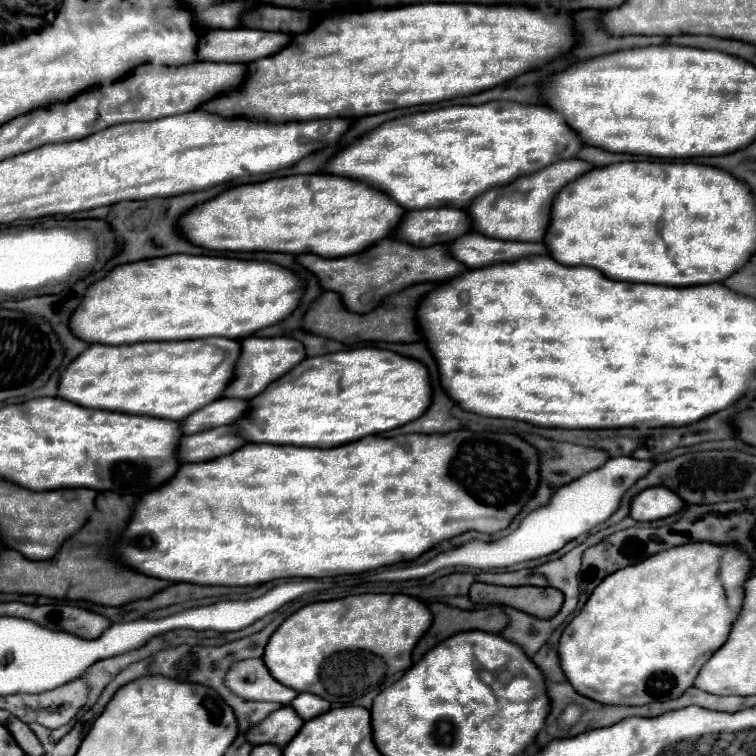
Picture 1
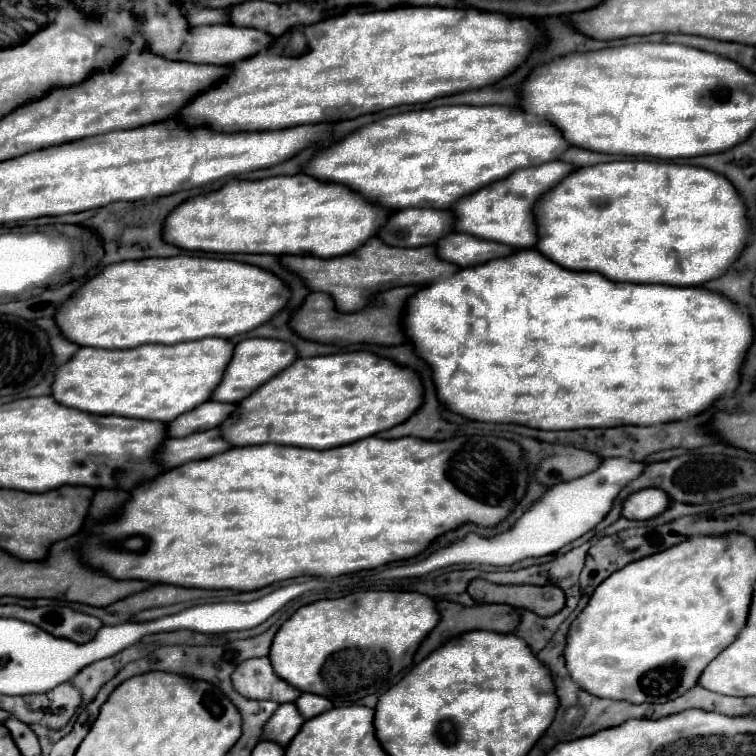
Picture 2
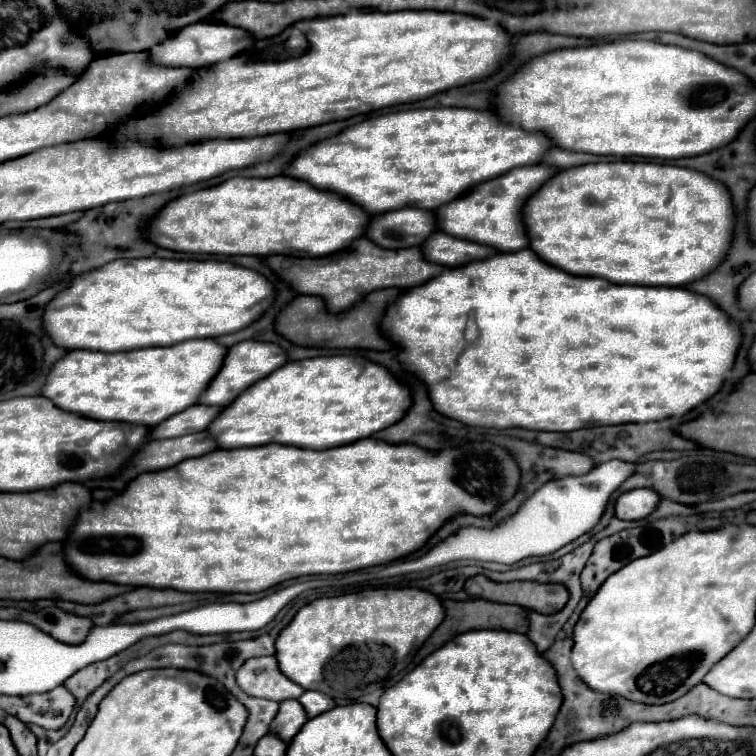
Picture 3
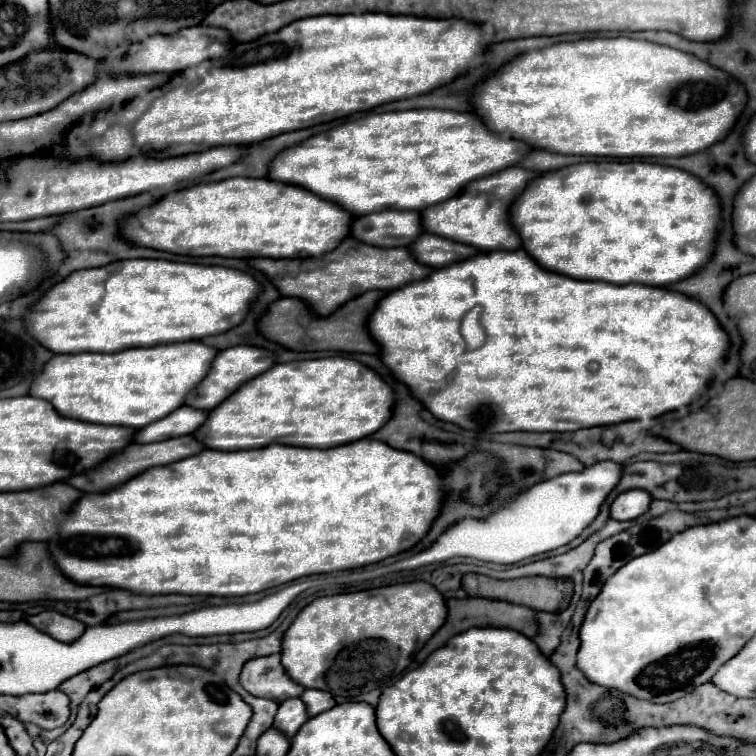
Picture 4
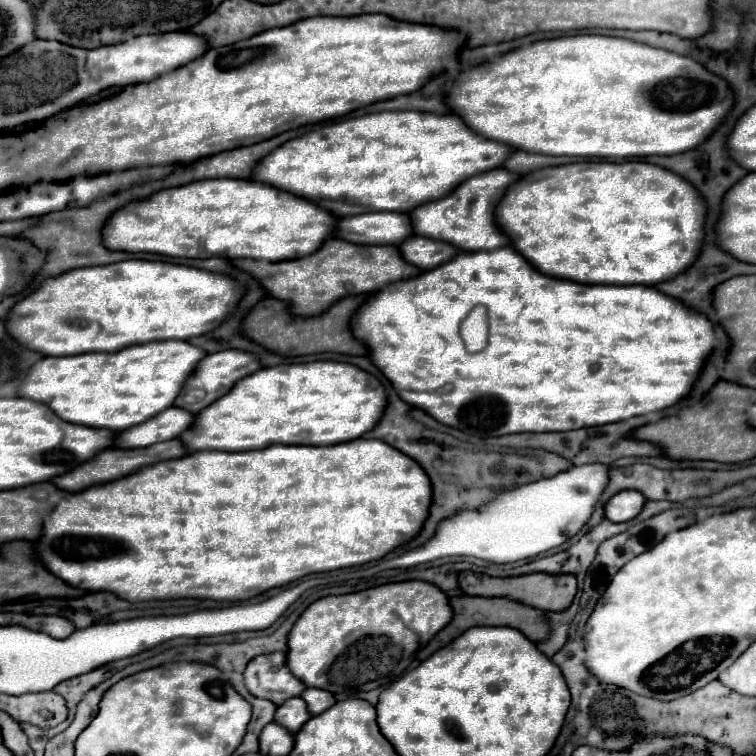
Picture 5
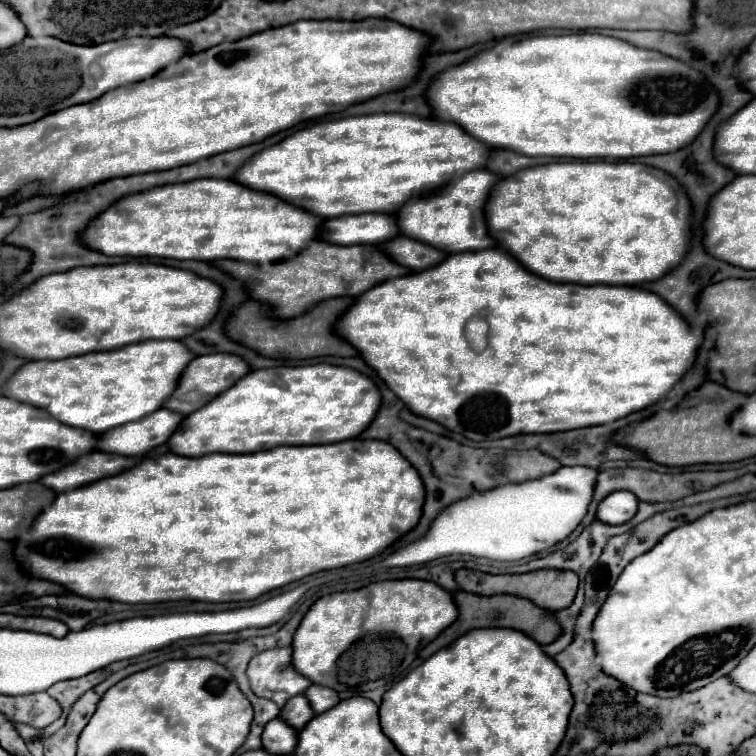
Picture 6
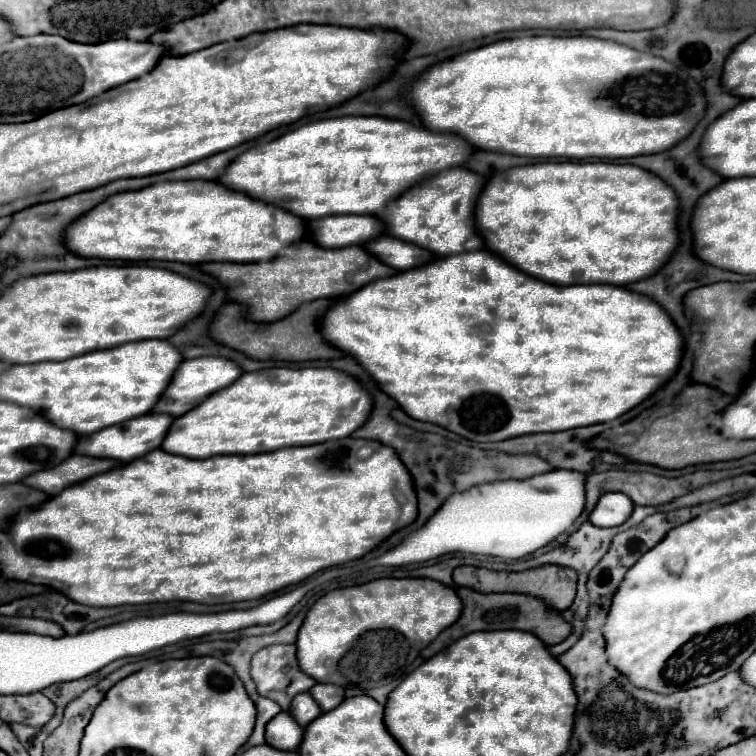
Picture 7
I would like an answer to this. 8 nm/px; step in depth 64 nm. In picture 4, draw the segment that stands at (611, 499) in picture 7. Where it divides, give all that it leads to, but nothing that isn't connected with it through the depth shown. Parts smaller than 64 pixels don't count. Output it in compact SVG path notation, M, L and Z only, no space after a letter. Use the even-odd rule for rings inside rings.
M628 490L622 492L610 506L610 516L614 520L634 520L648 512L652 496L646 490Z

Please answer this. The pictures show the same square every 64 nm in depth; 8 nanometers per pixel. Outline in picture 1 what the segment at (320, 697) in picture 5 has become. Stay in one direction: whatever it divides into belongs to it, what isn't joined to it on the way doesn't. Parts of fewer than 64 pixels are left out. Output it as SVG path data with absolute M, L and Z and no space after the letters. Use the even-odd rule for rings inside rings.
M298 694L294 700L292 700L292 708L296 710L296 714L302 718L302 720L310 720L310 718L316 718L324 712L330 710L330 702L326 702L324 698L316 696L316 694Z

